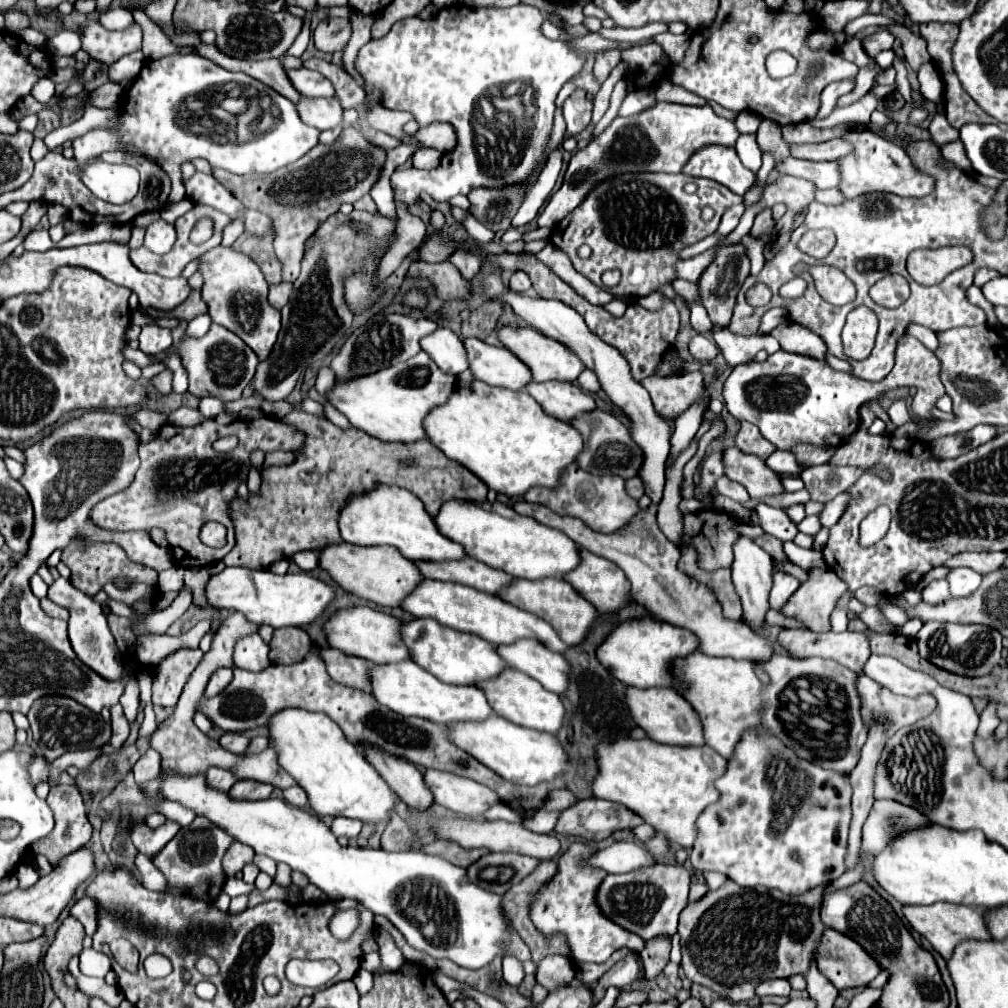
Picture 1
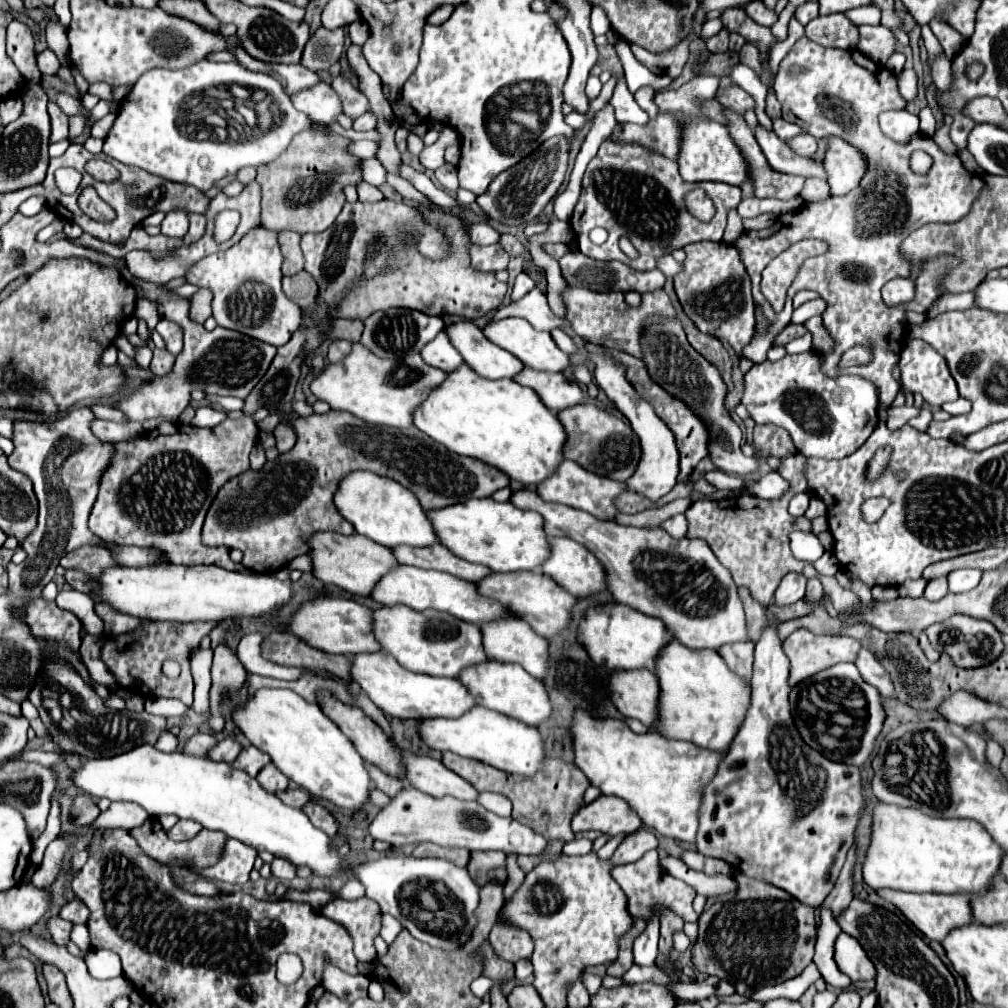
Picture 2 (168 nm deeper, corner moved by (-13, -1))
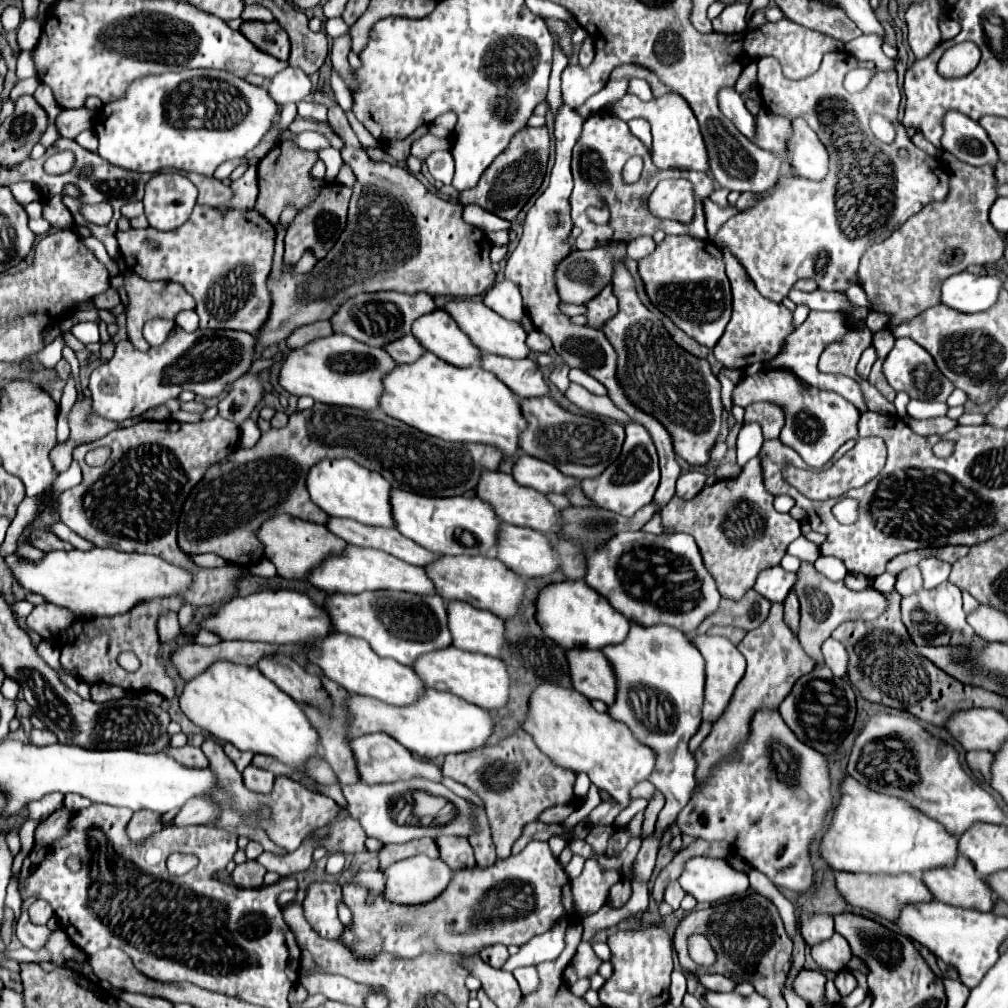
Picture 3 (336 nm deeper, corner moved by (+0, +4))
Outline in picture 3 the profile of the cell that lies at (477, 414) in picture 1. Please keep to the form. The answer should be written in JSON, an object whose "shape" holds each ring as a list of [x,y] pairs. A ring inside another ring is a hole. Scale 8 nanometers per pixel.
{"shape":[[[431,352],[409,366],[399,364],[397,370],[385,378],[381,408],[391,418],[415,426],[423,434],[447,442],[493,446],[507,458],[519,452],[519,436],[529,426],[525,414],[521,412],[521,400],[495,374],[483,370],[479,364],[457,368]]]}

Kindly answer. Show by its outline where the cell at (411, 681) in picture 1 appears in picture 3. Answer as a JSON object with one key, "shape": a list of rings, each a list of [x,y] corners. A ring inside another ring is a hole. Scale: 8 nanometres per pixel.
{"shape":[[[331,634],[329,638],[321,638],[321,642],[313,642],[307,656],[313,664],[317,664],[323,674],[343,686],[347,692],[377,698],[381,702],[393,706],[411,706],[415,704],[425,692],[427,686],[411,666],[403,666],[391,658],[377,656],[365,640],[347,636],[347,634]]]}

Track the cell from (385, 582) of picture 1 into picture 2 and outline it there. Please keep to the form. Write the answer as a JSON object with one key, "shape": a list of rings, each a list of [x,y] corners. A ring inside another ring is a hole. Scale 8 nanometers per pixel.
{"shape":[[[318,531],[310,539],[306,539],[306,545],[310,547],[308,555],[312,559],[312,575],[324,585],[336,585],[354,595],[370,595],[380,577],[386,575],[386,571],[390,571],[394,565],[398,565],[388,547],[382,547],[358,533],[346,537],[340,533]]]}

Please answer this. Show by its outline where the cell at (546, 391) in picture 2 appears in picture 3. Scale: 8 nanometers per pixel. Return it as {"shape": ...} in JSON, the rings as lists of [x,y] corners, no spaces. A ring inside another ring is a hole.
{"shape":[[[485,354],[481,358],[481,368],[493,372],[499,380],[503,380],[509,388],[513,388],[513,392],[521,400],[547,396],[551,392],[549,382],[545,380],[543,372],[531,358],[513,360],[513,358],[505,358],[505,356]]]}

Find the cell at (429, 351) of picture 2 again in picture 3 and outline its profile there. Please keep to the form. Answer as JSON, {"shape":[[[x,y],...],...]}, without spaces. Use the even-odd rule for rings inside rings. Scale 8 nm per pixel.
{"shape":[[[407,334],[405,338],[399,338],[397,342],[389,344],[385,350],[387,350],[399,364],[411,364],[411,362],[419,360],[419,358],[427,352],[427,348],[425,348],[413,334]]]}

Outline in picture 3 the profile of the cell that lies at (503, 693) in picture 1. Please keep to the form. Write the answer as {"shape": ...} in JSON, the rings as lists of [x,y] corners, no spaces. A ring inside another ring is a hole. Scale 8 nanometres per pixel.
{"shape":[[[449,646],[445,650],[437,650],[437,654],[425,654],[425,658],[417,658],[417,664],[413,664],[413,668],[417,670],[417,674],[421,674],[421,678],[425,678],[425,684],[429,688],[435,688],[439,692],[451,692],[485,710],[499,710],[505,708],[509,702],[511,674],[507,670],[507,664],[499,658],[473,654]]]}

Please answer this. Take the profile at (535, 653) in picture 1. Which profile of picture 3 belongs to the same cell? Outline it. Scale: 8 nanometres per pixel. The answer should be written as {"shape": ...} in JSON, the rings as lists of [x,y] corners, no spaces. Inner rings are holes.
{"shape":[[[451,600],[447,610],[455,648],[501,658],[503,648],[509,644],[505,620],[461,600]]]}

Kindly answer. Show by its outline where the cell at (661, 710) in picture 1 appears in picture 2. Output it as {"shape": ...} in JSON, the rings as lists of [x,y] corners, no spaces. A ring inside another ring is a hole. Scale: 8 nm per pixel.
{"shape":[[[612,671],[608,691],[612,703],[624,717],[642,721],[648,729],[654,727],[658,707],[658,679],[650,671]]]}

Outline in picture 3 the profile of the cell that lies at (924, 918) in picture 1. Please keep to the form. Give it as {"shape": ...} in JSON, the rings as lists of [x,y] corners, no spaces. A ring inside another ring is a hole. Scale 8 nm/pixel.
{"shape":[[[835,872],[837,880],[837,890],[851,902],[853,906],[867,908],[871,912],[881,914],[889,922],[897,922],[903,906],[909,904],[921,904],[921,902],[933,902],[933,894],[925,886],[925,882],[917,876],[911,874],[897,874],[897,876],[887,876],[887,874],[845,874],[845,872]]]}

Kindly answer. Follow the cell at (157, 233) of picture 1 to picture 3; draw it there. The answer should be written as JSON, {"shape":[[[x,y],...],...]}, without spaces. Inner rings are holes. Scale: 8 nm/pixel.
{"shape":[[[179,172],[155,174],[145,186],[145,216],[157,230],[175,230],[185,224],[197,198],[197,188]]]}

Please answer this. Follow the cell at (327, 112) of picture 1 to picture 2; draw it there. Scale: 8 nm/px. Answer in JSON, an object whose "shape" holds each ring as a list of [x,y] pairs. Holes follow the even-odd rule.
{"shape":[[[326,81],[314,87],[308,87],[306,91],[296,91],[294,95],[290,95],[290,99],[294,107],[310,115],[314,123],[332,123],[334,117],[342,113],[340,97],[334,93],[334,89]]]}

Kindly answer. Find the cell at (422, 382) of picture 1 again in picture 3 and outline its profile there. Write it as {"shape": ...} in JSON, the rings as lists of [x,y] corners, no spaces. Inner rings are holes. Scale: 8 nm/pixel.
{"shape":[[[331,334],[293,350],[279,374],[279,384],[295,396],[311,396],[315,402],[349,406],[373,412],[383,396],[383,378],[397,368],[389,352],[365,346],[345,334]]]}

